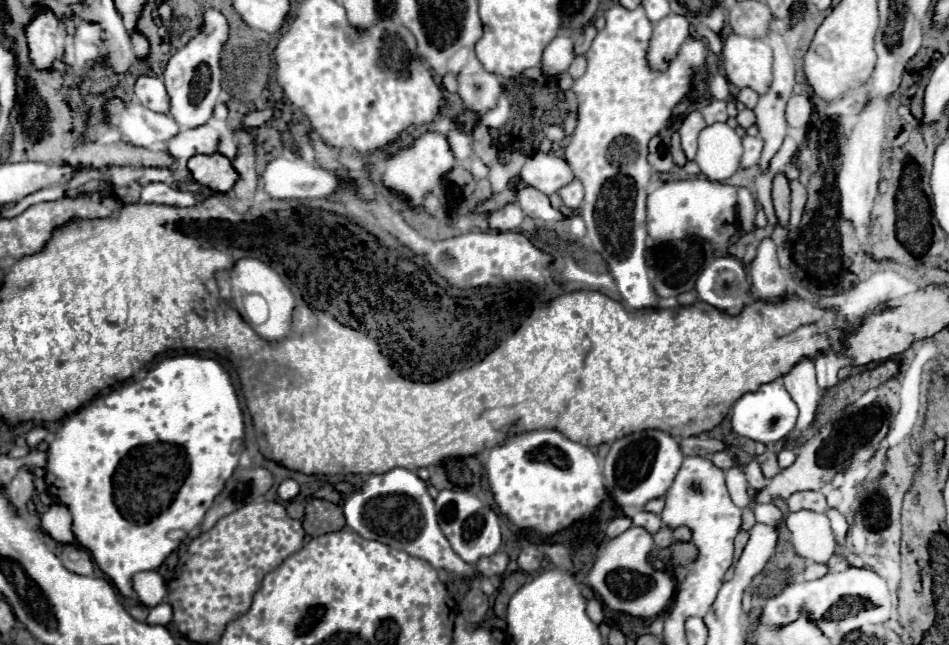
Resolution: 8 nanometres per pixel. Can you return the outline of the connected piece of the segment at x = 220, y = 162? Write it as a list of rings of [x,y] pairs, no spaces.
[[[218,152],[192,156],[188,160],[188,170],[198,184],[216,192],[228,192],[236,182],[236,170],[230,166],[230,160]]]

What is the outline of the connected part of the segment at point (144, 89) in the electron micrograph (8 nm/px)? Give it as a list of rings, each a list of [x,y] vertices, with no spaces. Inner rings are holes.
[[[140,76],[134,84],[136,98],[154,112],[166,112],[168,110],[168,94],[160,78],[156,76]]]

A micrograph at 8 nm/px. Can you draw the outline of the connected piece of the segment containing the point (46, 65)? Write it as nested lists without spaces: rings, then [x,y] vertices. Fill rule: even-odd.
[[[36,6],[36,16],[24,26],[28,58],[36,70],[50,72],[56,60],[56,14],[48,6]]]

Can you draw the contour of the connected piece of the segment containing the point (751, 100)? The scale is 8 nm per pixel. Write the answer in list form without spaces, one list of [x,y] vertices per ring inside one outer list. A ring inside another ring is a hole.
[[[742,88],[740,94],[738,94],[738,100],[744,102],[746,108],[754,108],[756,102],[758,102],[758,94],[752,88]]]

